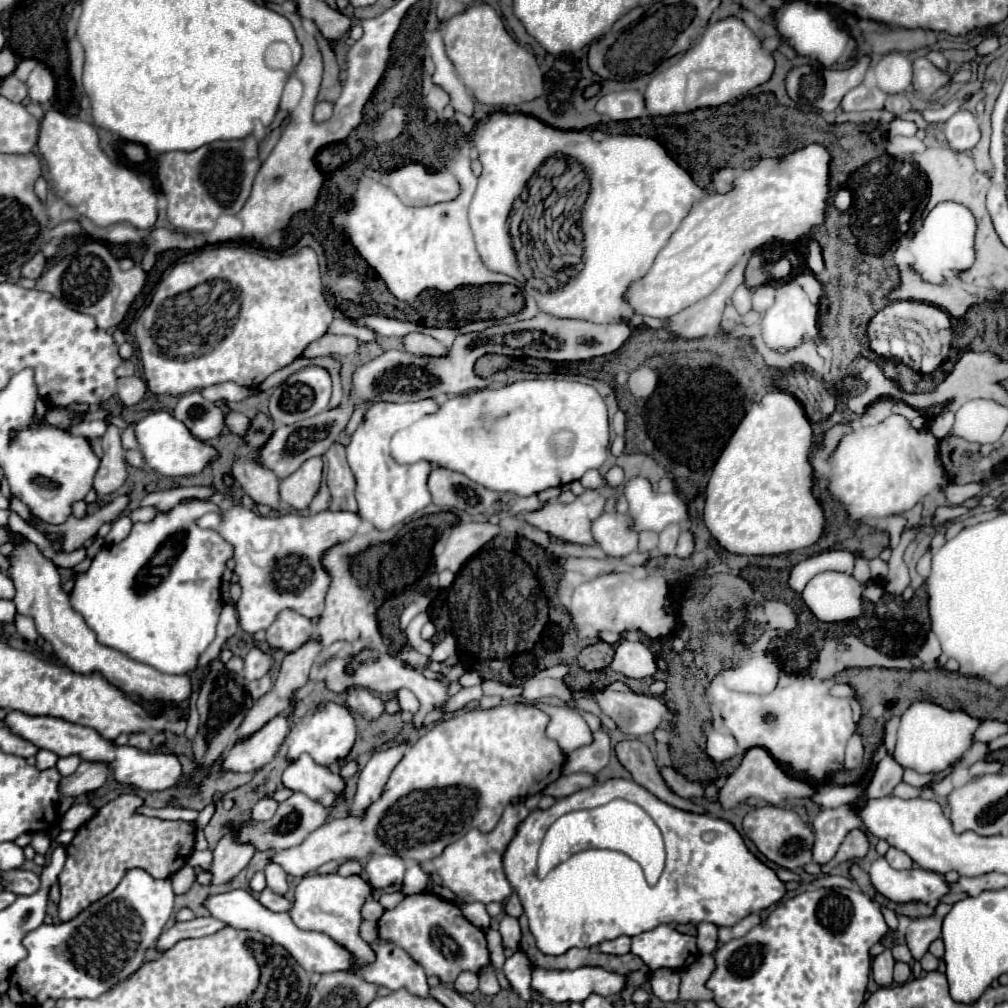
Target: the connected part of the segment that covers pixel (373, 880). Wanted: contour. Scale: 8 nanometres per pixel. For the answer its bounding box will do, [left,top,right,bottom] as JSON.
[366,855,406,889]

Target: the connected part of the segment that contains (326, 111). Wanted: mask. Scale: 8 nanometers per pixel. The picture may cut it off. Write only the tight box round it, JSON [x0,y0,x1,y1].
[314,103,332,123]

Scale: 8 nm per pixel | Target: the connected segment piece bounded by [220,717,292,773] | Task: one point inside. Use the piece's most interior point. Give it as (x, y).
(246, 755)

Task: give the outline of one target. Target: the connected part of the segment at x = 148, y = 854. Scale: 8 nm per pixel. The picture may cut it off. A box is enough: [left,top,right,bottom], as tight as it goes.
[58,793,194,921]

